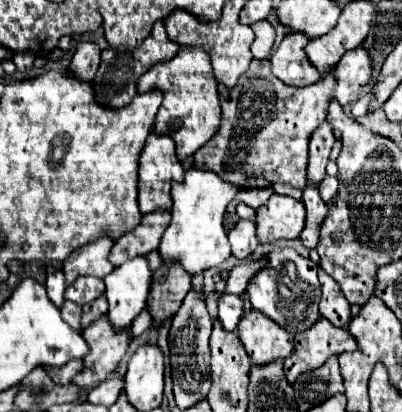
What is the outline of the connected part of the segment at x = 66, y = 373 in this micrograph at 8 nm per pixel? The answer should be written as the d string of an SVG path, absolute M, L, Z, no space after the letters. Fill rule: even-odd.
M70 361L66 367L48 367L48 365L42 365L42 369L50 375L52 381L56 381L58 385L68 385L72 383L72 377L82 371L82 361Z

